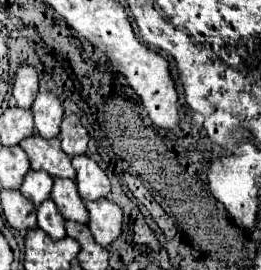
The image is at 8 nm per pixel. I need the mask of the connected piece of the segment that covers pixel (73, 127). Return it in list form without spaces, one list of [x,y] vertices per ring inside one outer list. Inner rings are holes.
[[[67,114],[61,122],[61,148],[65,154],[75,156],[75,154],[85,154],[87,152],[87,142],[89,134],[81,124],[79,114]]]

